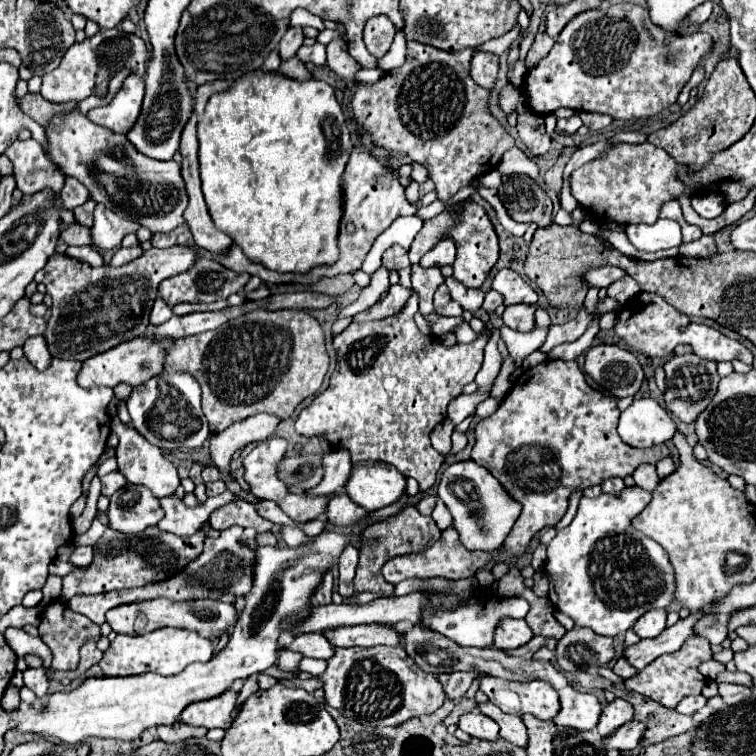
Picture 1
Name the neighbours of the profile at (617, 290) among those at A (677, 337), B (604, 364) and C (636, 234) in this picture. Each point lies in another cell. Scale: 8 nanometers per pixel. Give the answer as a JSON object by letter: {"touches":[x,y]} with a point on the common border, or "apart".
{"A":{"touches":[632,299]},"B":"apart","C":"apart"}

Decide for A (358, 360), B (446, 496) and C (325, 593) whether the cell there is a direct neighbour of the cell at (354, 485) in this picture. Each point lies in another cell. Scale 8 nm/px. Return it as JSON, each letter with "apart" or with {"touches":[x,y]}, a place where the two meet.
{"A":{"touches":[385,463]},"B":"apart","C":"apart"}

